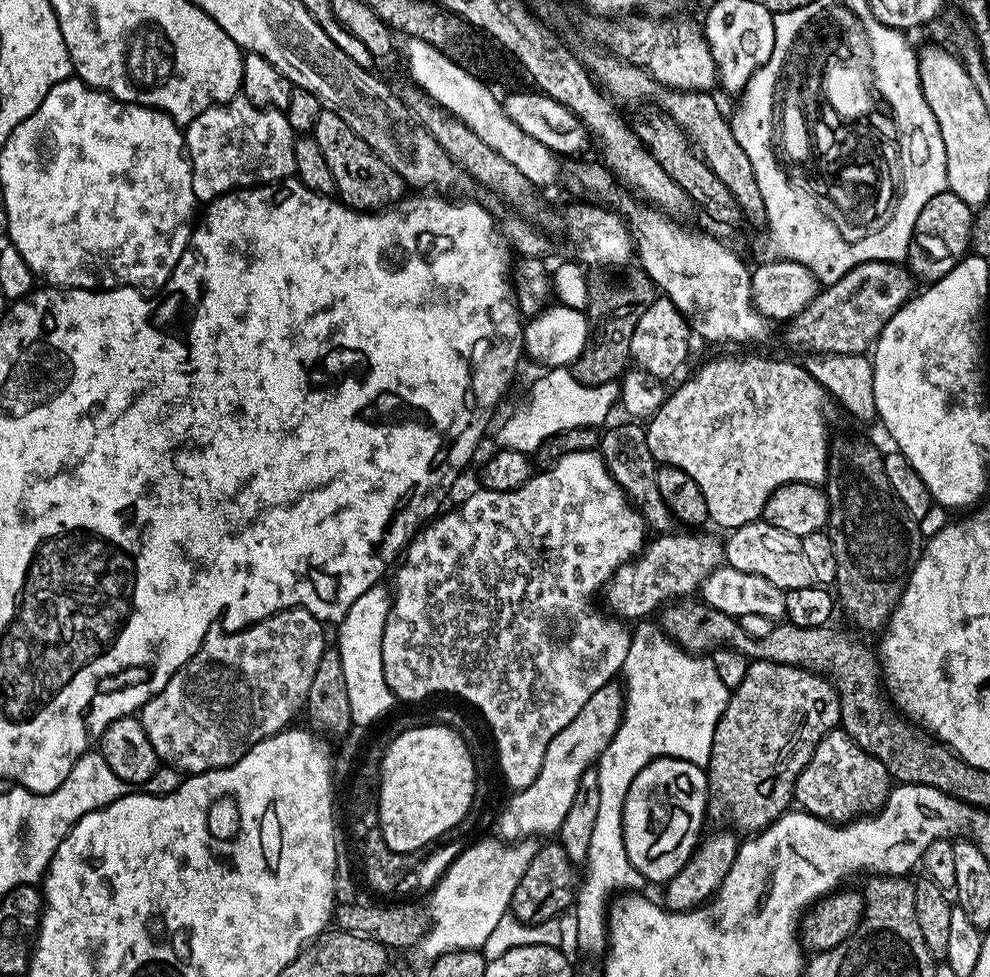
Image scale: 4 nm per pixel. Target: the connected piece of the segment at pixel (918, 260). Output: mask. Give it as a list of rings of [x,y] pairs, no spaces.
[[[947,190],[934,194],[934,198],[922,206],[922,214],[918,214],[918,222],[914,222],[906,257],[906,267],[917,281],[931,282],[942,278],[969,255],[973,215],[974,209],[962,202],[958,194]]]

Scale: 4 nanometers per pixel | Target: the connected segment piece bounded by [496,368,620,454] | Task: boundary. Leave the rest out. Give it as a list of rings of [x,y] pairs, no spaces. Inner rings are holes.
[[[549,368],[532,384],[528,392],[528,401],[505,422],[497,434],[497,445],[529,454],[539,453],[543,444],[562,430],[575,428],[596,428],[617,407],[620,398],[620,385],[599,384],[586,386],[574,378],[568,368]]]

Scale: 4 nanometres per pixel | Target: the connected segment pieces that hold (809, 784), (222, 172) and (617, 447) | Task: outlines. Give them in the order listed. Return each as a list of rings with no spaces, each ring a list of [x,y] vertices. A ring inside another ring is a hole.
[[[833,730],[820,739],[810,762],[798,774],[794,800],[811,816],[841,825],[881,808],[893,787],[892,777],[878,758],[866,754],[842,730]]]
[[[237,98],[198,114],[198,118],[194,118],[183,129],[183,133],[186,155],[192,163],[192,185],[197,201],[211,202],[217,196],[235,192],[238,188],[275,184],[296,176],[295,142],[298,136],[283,111],[256,108],[250,101]]]
[[[624,422],[601,433],[598,451],[603,458],[608,472],[615,482],[624,490],[629,503],[637,508],[643,517],[645,525],[655,533],[664,534],[671,531],[674,526],[672,513],[662,502],[658,492],[657,470],[658,462],[650,453],[649,443],[646,442],[647,429],[638,422]]]

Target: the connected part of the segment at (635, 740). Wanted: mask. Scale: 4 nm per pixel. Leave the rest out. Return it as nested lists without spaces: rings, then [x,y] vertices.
[[[639,621],[629,640],[630,648],[620,671],[626,693],[623,716],[613,740],[598,759],[598,818],[574,901],[576,944],[586,955],[597,958],[605,955],[608,946],[610,901],[621,890],[631,889],[628,887],[638,880],[636,869],[626,854],[622,823],[624,799],[630,790],[630,782],[638,778],[646,765],[664,756],[708,765],[714,730],[718,718],[722,718],[726,710],[730,695],[722,678],[718,677],[711,657],[686,652],[664,635],[657,621]]]

